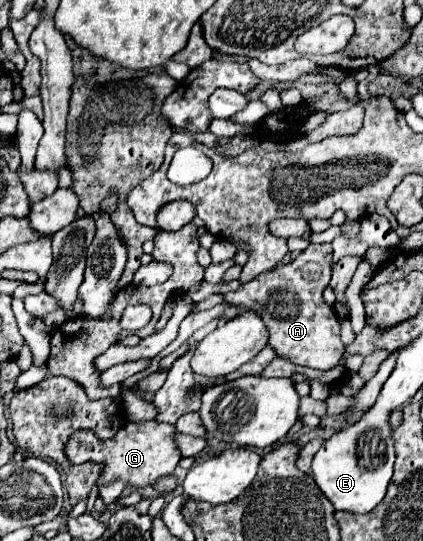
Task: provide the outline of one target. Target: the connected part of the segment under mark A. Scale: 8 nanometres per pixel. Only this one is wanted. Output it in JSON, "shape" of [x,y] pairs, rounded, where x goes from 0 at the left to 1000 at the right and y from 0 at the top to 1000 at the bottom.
{"shape":[[[730,449],[697,482],[617,505],[598,519],[537,542],[532,556],[565,564],[570,575],[603,575],[626,590],[636,638],[660,660],[683,660],[697,675],[773,686],[792,678],[816,649],[801,627],[801,590],[783,564],[764,556],[764,538],[783,516],[783,449]]]}

